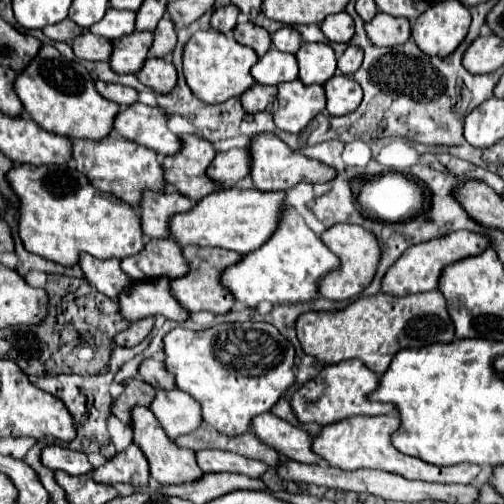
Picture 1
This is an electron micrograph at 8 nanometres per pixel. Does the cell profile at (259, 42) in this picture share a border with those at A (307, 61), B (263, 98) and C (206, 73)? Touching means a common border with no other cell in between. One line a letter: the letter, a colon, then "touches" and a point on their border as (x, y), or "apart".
A: apart
B: apart
C: touches (247, 46)

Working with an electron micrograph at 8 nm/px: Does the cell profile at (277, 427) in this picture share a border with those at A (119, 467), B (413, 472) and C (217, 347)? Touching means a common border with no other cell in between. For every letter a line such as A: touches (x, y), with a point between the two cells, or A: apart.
A: apart
B: touches (314, 452)
C: touches (255, 416)

